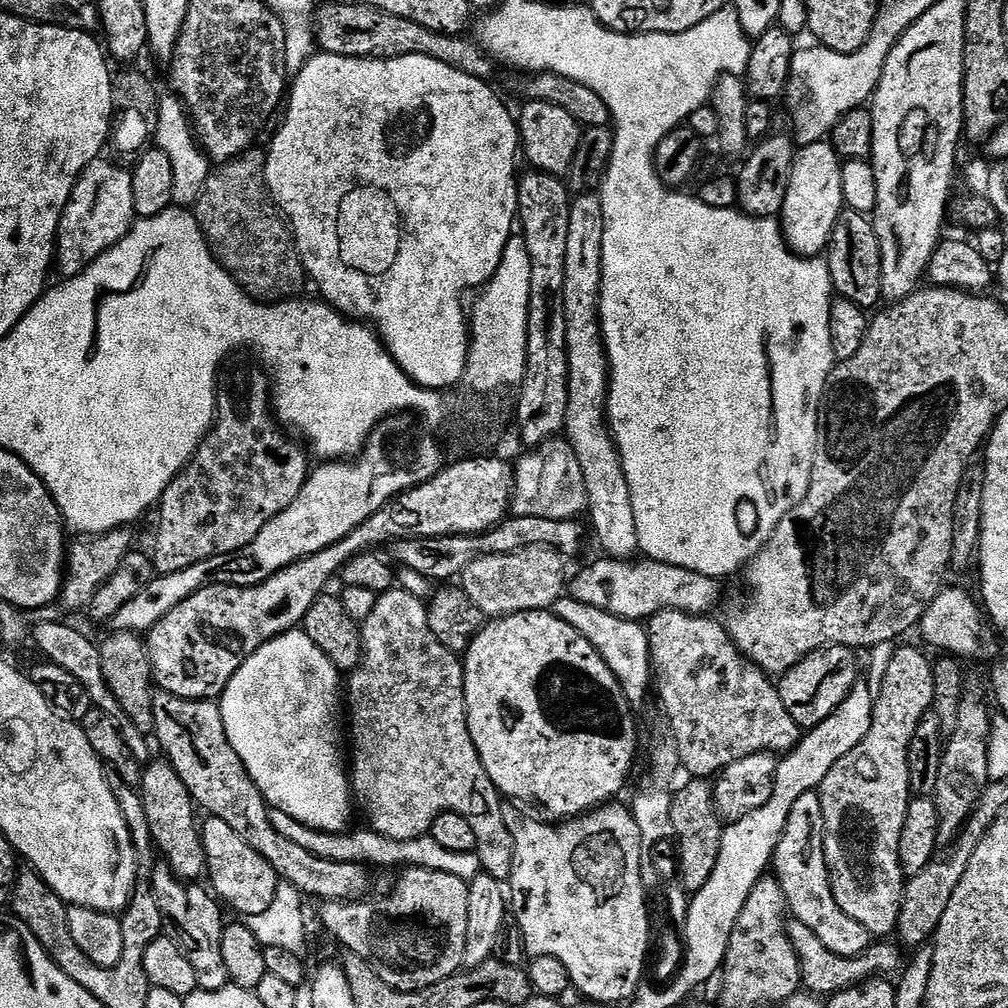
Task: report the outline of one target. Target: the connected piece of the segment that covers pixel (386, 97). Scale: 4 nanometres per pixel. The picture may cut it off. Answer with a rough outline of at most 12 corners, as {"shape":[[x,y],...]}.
{"shape":[[313,55],[264,157],[307,279],[413,384],[518,220],[438,58]]}

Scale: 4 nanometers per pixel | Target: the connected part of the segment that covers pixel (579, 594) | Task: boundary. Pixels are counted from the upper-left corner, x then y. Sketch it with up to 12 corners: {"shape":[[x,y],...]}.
{"shape":[[647,558],[601,559],[570,594],[618,618],[711,613],[713,577]]}

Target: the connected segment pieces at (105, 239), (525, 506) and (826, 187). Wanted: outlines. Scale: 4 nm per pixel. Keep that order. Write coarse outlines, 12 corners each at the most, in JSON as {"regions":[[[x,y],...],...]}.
{"regions":[[[90,162],[56,231],[55,271],[86,271],[132,229],[132,172]],[[553,438],[514,464],[513,516],[577,519],[587,492]],[[828,142],[796,152],[784,240],[819,257],[845,211],[842,158]]]}

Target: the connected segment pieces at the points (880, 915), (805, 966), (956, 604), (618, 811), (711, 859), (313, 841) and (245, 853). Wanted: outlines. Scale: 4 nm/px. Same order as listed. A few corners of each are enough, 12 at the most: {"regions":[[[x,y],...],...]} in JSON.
{"regions":[[[889,658],[870,734],[818,789],[834,898],[874,938],[906,883],[910,738],[932,665]],[[787,921],[800,983],[814,996],[901,971],[901,949],[874,942],[834,954],[804,923]],[[946,586],[918,625],[940,652],[995,661],[1000,642],[981,605]],[[504,804],[510,912],[596,1004],[637,995],[638,823]],[[712,784],[672,797],[678,876],[691,894],[714,874],[725,825]],[[272,812],[274,830],[326,862],[430,868],[428,834],[323,832]],[[217,816],[202,824],[211,891],[241,917],[282,882]]]}

